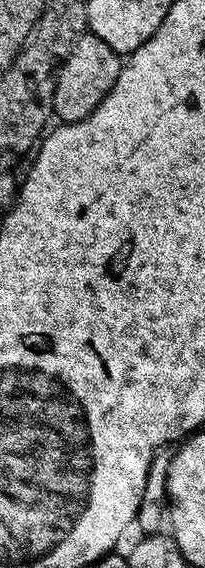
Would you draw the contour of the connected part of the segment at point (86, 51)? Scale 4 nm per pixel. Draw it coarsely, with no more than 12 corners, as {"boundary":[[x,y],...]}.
{"boundary":[[87,31],[54,86],[52,111],[86,118],[118,82],[121,53]]}

